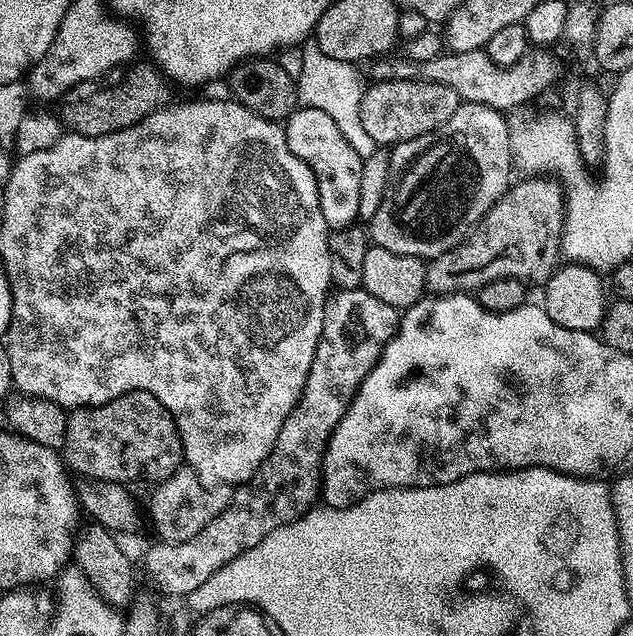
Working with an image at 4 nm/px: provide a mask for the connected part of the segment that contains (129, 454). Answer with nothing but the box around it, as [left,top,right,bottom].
[63,389,185,486]

